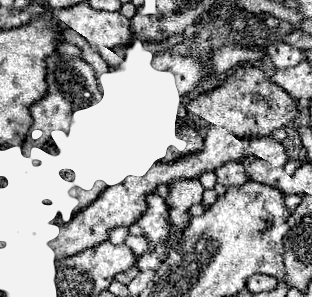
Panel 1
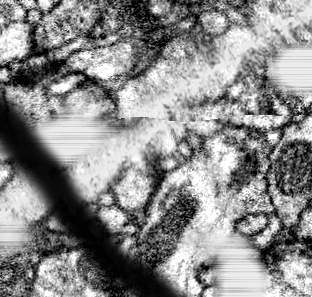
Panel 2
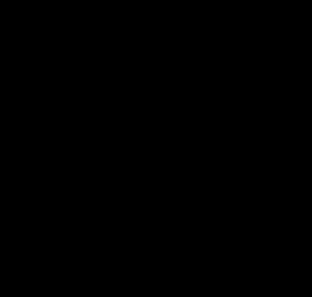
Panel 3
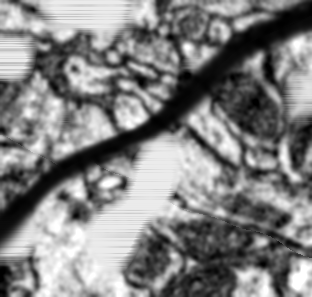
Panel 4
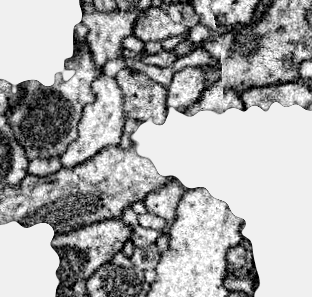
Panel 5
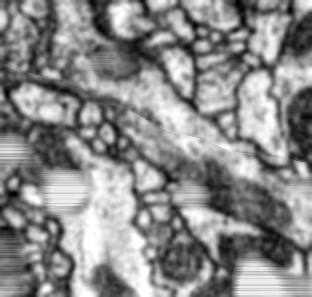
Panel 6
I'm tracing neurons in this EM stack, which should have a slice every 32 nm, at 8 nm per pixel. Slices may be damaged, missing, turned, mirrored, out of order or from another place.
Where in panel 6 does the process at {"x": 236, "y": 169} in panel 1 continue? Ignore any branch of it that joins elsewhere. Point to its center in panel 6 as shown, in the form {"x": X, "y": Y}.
{"x": 90, "y": 114}

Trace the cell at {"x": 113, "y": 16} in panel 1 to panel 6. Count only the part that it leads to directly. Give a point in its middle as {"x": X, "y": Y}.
{"x": 267, "y": 29}

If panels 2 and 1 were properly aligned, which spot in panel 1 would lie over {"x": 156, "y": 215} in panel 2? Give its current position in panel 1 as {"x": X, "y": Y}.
{"x": 176, "y": 254}

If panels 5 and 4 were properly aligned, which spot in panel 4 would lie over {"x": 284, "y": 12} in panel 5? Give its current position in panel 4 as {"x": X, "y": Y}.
{"x": 32, "y": 88}

